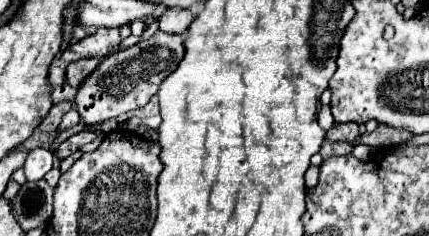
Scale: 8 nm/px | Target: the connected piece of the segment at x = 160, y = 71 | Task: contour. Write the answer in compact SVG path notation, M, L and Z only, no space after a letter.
M158 30L152 38L144 42L108 54L98 64L98 68L82 82L82 86L78 86L74 108L80 112L86 124L104 122L128 114L130 110L142 108L158 92L160 82L176 70L182 58L184 58L184 36Z

